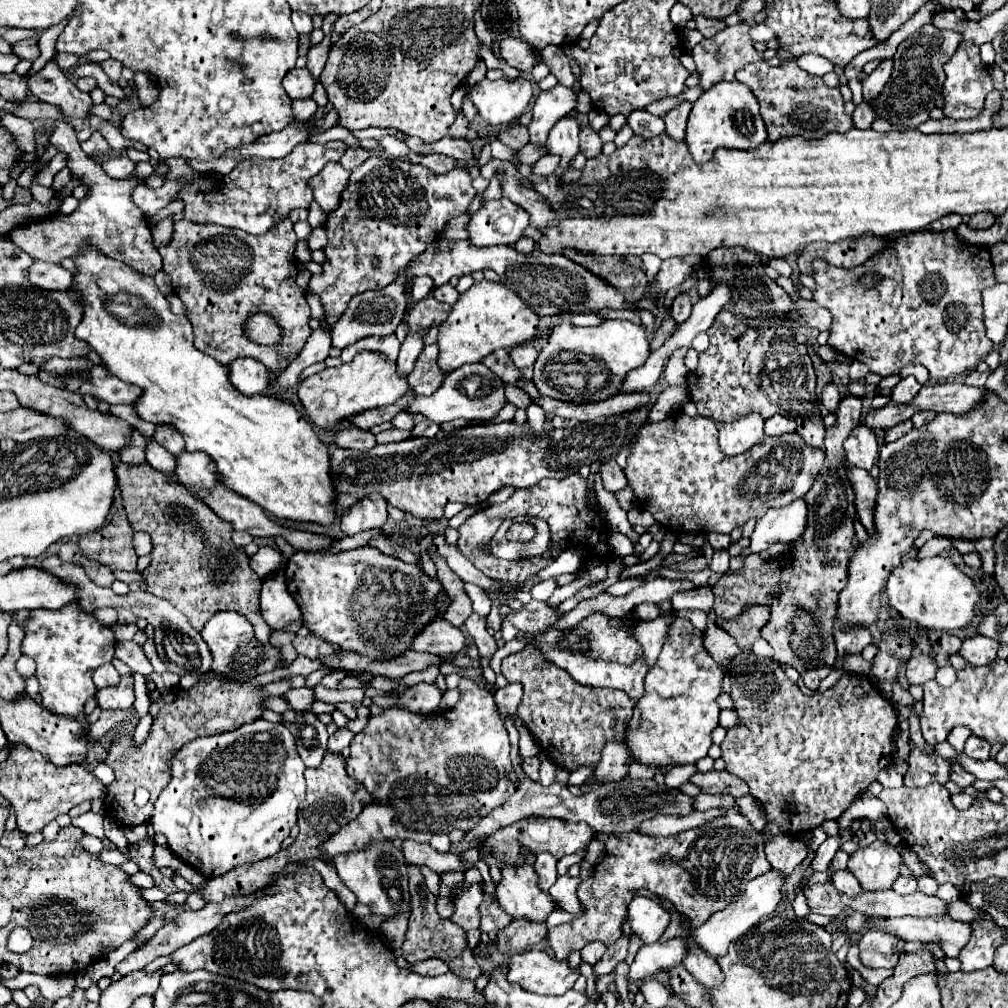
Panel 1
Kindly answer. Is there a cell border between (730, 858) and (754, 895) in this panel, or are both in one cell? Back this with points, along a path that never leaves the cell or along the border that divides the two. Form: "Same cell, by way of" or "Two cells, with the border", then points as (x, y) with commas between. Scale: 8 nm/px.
Two cells, with the border (706, 921), (714, 913), (722, 911), (730, 903), (736, 902), (744, 894), (746, 885), (752, 879), (768, 873), (773, 868)

